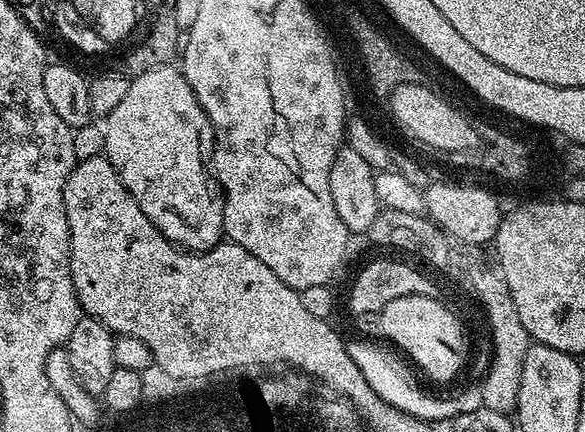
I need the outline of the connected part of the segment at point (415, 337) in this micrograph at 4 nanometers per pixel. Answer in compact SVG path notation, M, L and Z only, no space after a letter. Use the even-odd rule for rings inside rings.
M400 296L400 300L392 300L392 304L383 308L379 316L381 337L387 338L391 343L386 342L401 351L407 359L410 357L415 363L410 362L418 370L422 369L432 381L450 382L461 372L462 365L468 362L468 356L458 323L446 310L436 305L437 300L428 296Z

